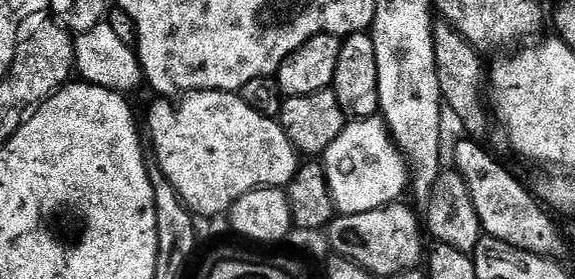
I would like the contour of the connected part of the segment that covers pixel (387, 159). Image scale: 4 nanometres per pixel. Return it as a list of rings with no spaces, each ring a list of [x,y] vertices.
[[[381,117],[355,119],[345,125],[342,133],[330,144],[330,148],[322,155],[324,177],[328,179],[328,189],[339,213],[343,215],[361,214],[374,211],[380,207],[393,205],[406,190],[410,168],[404,154],[396,145],[391,133]]]

